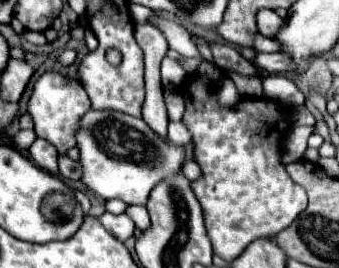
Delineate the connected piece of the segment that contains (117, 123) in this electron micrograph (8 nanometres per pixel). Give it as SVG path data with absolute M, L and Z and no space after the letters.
M90 109L82 117L82 127L76 133L80 163L84 169L82 181L102 199L122 199L128 205L146 205L150 191L164 179L182 171L184 147L156 135L144 119L116 111Z

